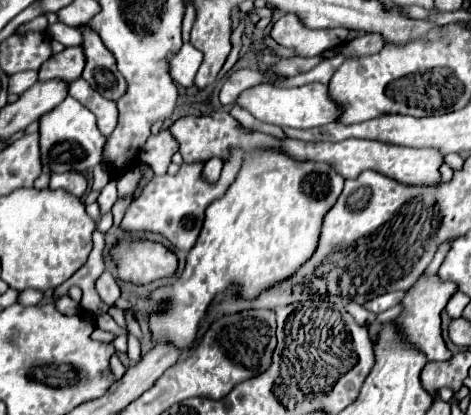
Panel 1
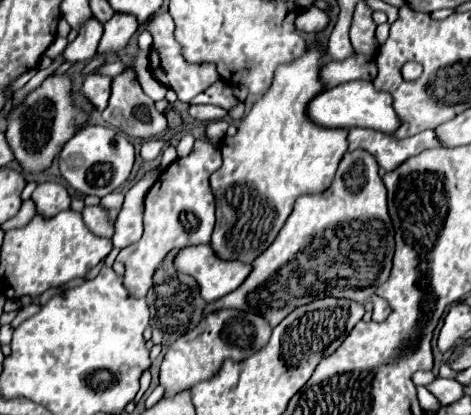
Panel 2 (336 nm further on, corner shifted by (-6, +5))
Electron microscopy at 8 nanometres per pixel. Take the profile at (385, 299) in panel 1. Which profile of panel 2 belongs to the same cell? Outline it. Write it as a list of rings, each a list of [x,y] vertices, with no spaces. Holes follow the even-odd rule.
[[[372,295],[372,303],[374,303],[374,313],[372,313],[372,319],[374,321],[384,321],[388,315],[390,315],[390,305],[386,299],[378,297],[378,295]]]

